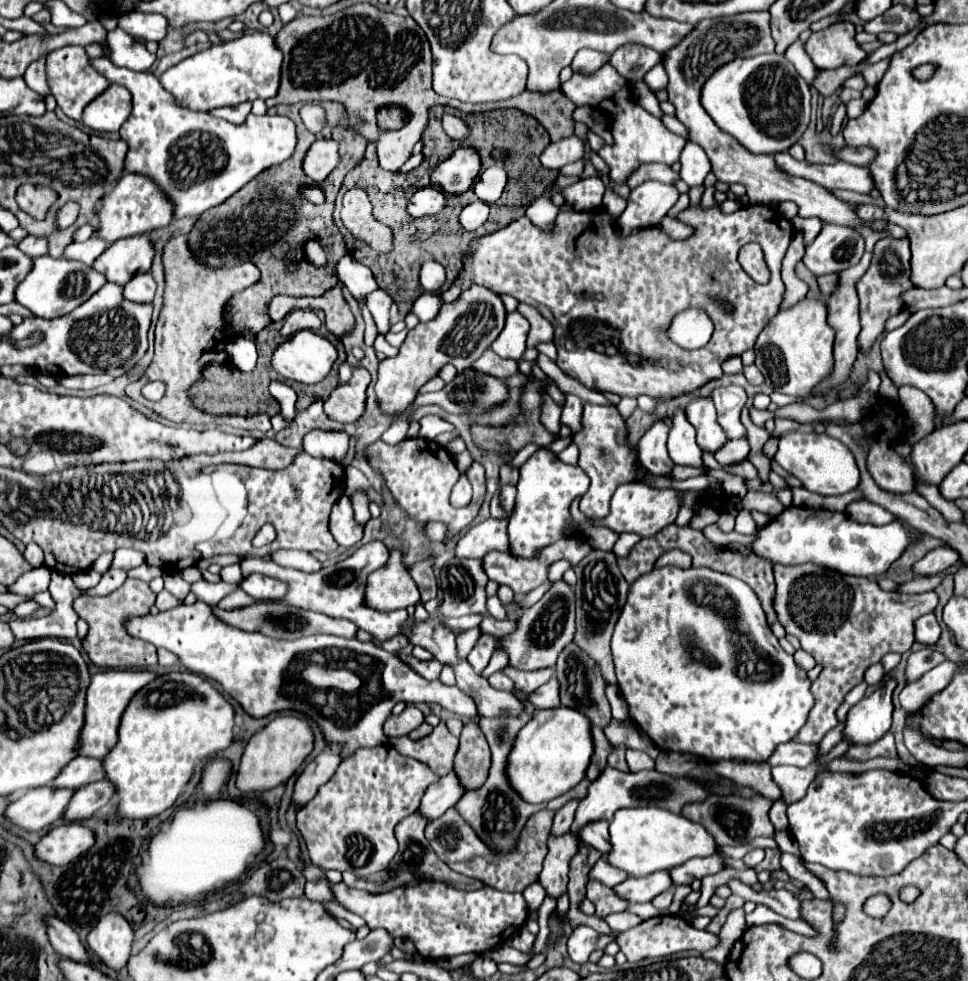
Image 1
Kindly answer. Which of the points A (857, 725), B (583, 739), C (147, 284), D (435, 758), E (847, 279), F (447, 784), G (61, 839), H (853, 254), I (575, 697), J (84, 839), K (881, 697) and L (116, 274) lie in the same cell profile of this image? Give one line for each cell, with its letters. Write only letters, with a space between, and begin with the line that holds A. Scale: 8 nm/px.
A K
B
C
D
E
F
G J
H
I
L

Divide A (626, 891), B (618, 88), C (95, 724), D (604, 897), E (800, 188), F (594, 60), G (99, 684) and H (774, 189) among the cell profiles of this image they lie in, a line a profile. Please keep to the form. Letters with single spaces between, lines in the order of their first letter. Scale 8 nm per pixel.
A
B
C G
D
E H
F

